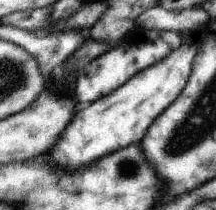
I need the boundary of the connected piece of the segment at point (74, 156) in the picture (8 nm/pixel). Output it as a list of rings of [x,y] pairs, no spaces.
[[[195,30],[186,31],[182,34],[180,47],[169,56],[143,72],[136,73],[127,84],[120,85],[115,92],[108,93],[108,96],[80,109],[79,113],[74,113],[72,123],[66,127],[68,133],[64,133],[64,141],[60,141],[60,145],[56,145],[56,149],[52,149],[50,153],[52,161],[56,161],[56,165],[64,169],[78,169],[124,147],[139,144],[150,123],[182,91],[192,67],[192,59],[199,52],[200,37],[196,37],[195,33]]]

